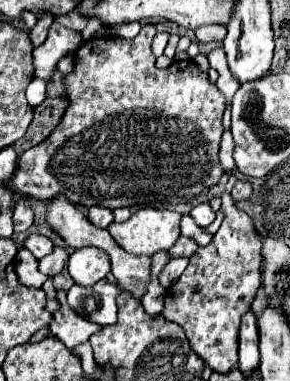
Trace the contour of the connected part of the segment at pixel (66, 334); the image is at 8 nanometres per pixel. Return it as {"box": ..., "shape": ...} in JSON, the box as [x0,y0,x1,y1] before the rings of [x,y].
{"box":[50,290,102,350],"shape":[[[58,290],[56,300],[60,302],[60,308],[56,312],[52,312],[52,324],[50,330],[52,334],[64,342],[64,346],[68,350],[72,350],[78,344],[84,344],[94,332],[98,332],[102,326],[84,320],[82,316],[78,316],[66,302],[66,292]]]}

